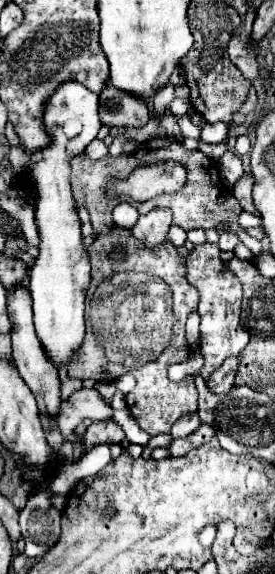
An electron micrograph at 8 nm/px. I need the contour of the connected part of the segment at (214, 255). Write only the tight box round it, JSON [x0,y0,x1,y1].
[188,244,250,380]

